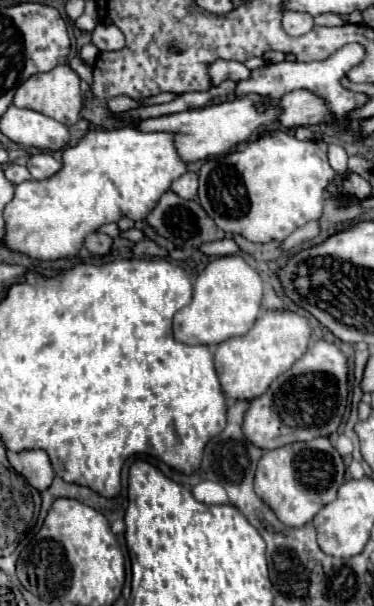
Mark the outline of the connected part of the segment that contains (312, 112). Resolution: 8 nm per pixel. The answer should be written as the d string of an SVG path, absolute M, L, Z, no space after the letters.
M293 90L285 94L279 102L279 108L281 108L281 114L277 120L285 128L313 126L313 124L321 124L327 118L327 108L323 100L303 90Z

